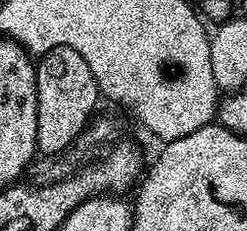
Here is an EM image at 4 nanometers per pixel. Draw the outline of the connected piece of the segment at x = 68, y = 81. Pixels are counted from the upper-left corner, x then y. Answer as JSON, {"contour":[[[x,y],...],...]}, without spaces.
{"contour":[[[55,47],[43,52],[36,63],[36,100],[38,101],[36,146],[39,154],[44,157],[56,157],[67,152],[64,150],[75,139],[79,140],[84,134],[84,128],[93,122],[94,116],[97,114],[97,112],[95,113],[96,102],[101,102],[101,99],[94,73],[90,73],[90,65],[86,65],[86,61],[82,61],[82,53],[74,53],[74,49],[69,47]]]}

